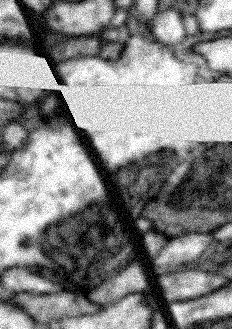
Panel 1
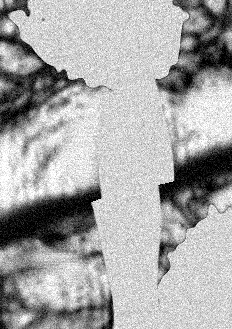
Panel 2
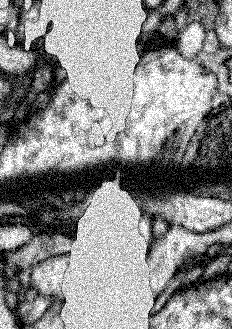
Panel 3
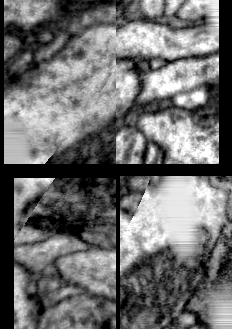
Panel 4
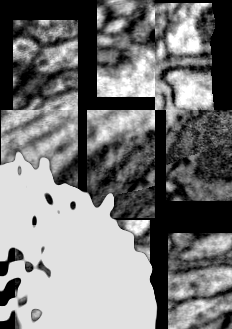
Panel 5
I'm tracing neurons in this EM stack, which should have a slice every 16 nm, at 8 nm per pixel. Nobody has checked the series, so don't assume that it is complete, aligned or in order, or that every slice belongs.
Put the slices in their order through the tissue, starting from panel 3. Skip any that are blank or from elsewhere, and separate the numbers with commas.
3, 2, 5, 1, 4

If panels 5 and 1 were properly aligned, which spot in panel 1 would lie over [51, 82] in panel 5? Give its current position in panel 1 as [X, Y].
[63, 45]

